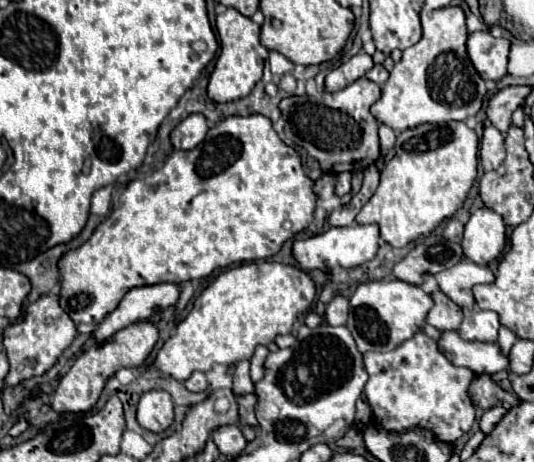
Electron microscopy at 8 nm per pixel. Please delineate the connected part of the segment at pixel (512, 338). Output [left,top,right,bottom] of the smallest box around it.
[497,325,517,353]

